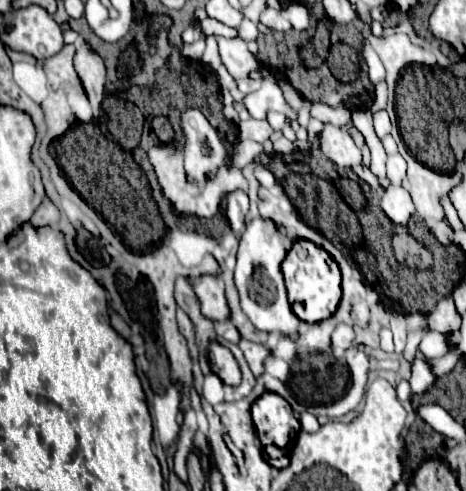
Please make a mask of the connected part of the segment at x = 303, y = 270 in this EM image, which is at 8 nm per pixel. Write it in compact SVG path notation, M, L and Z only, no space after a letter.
M306 239L296 241L282 263L282 273L284 273L285 287L288 289L290 307L300 321L320 323L334 315L342 297L342 287L340 287L342 277L338 263L324 249L316 247L312 241Z

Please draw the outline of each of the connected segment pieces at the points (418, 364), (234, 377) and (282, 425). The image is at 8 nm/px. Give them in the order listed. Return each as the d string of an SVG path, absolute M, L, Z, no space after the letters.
M416 358L411 371L410 385L412 385L412 391L414 393L424 393L426 389L432 387L434 375L430 373L430 369L428 369L428 365L424 363L424 360Z
M212 343L210 347L210 353L208 353L208 359L210 359L210 367L212 371L226 383L226 385L238 385L240 383L240 367L234 359L234 355L218 345L218 343Z
M264 393L252 405L252 421L262 445L276 445L286 449L300 433L300 423L284 397L278 393Z

